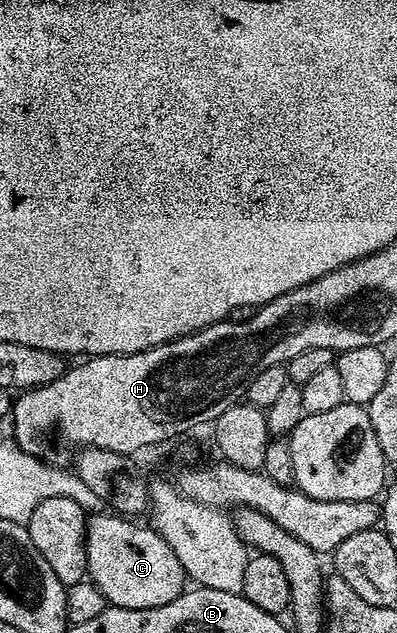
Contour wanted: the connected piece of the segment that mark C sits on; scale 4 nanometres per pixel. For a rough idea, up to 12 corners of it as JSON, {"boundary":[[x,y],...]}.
{"boundary":[[115,512],[88,519],[87,577],[108,606],[186,589],[174,548]]}

